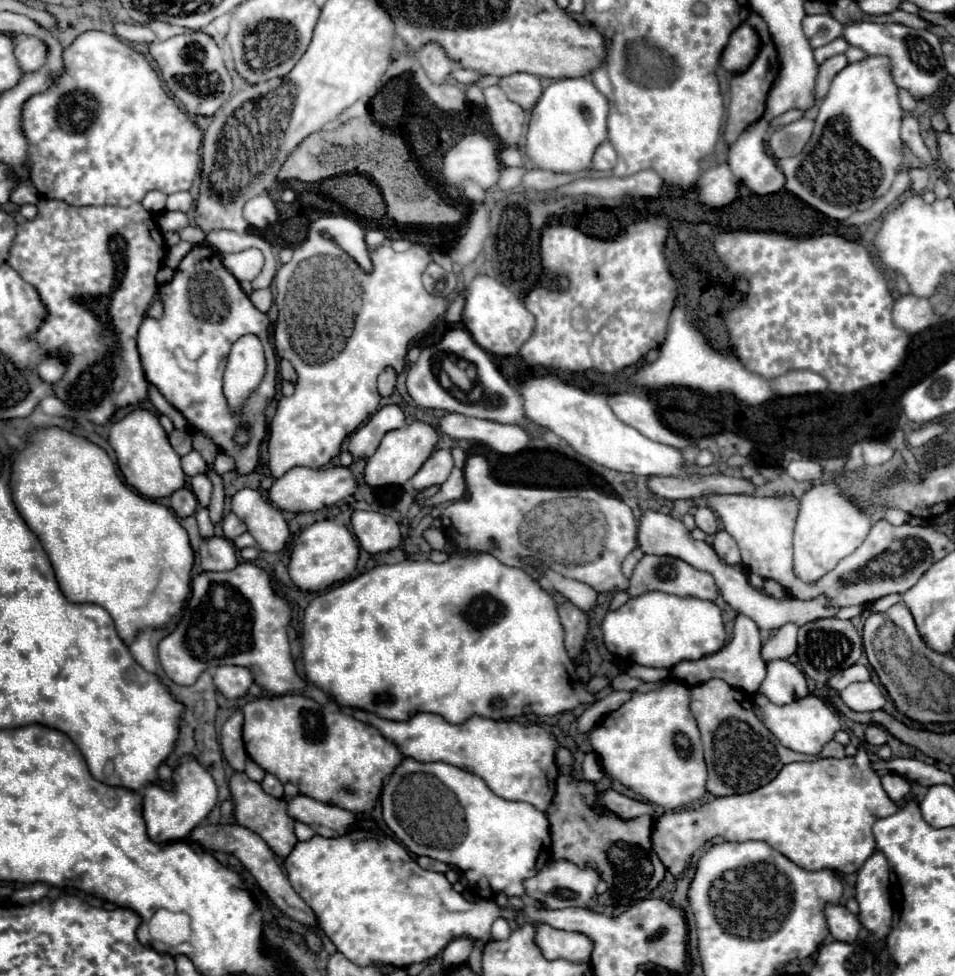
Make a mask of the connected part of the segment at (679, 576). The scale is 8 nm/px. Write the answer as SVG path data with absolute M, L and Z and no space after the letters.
M643 556L643 560L635 566L627 592L631 596L639 596L639 594L649 592L649 590L667 592L667 594L681 596L681 598L691 596L691 598L701 598L701 600L715 600L719 596L711 574L699 572L697 568L691 568L687 562L673 558L673 556Z

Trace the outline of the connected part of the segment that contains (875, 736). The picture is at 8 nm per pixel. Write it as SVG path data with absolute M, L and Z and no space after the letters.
M869 724L865 730L865 742L871 746L881 746L887 742L887 730L881 728L879 724Z

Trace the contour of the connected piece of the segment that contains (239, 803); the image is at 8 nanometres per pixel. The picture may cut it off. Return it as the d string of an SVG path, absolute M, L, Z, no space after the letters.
M235 772L229 778L229 790L231 790L231 800L235 804L237 822L241 826L249 828L251 832L259 834L277 856L287 858L291 854L291 850L295 848L295 844L297 844L297 838L293 834L295 820L287 812L287 802L283 798L273 798L273 796L265 794L263 788L261 788L261 784L255 782L255 780L251 780L245 772Z

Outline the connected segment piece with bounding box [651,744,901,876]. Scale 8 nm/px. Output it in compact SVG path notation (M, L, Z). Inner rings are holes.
M859 744L853 758L793 762L775 780L755 792L715 798L699 810L665 814L655 822L651 842L673 876L681 874L691 854L703 848L713 836L721 836L727 842L763 840L805 870L829 868L841 874L853 874L875 852L871 832L875 820L899 810L901 806L887 796L879 774L871 768L865 746Z

